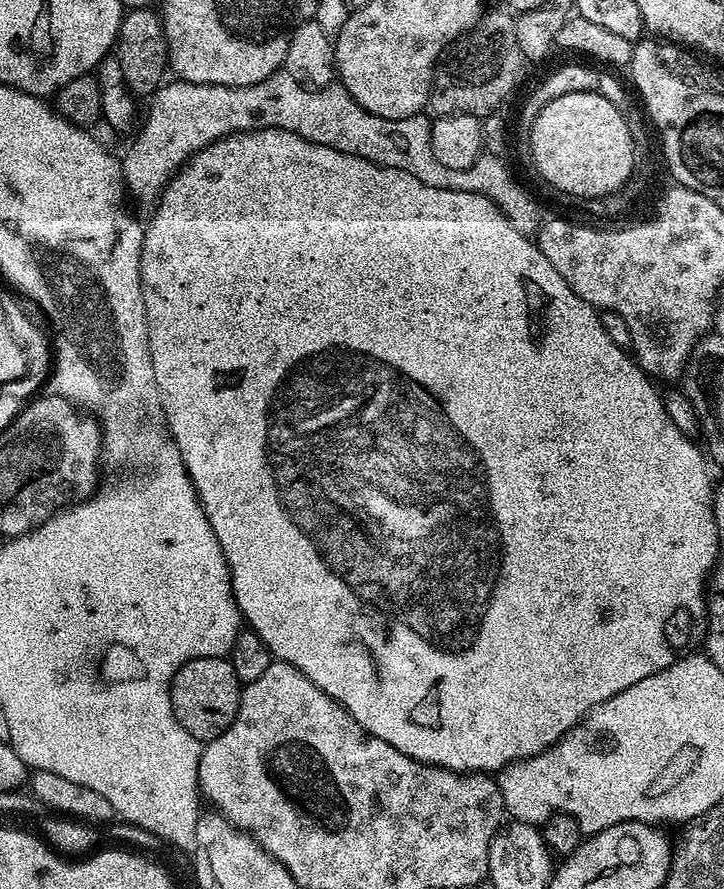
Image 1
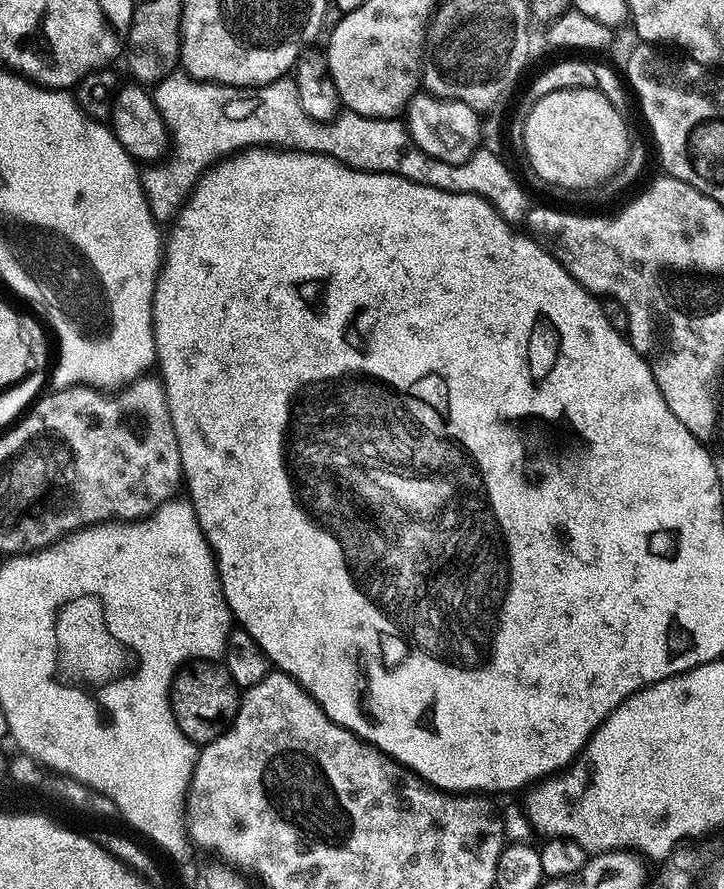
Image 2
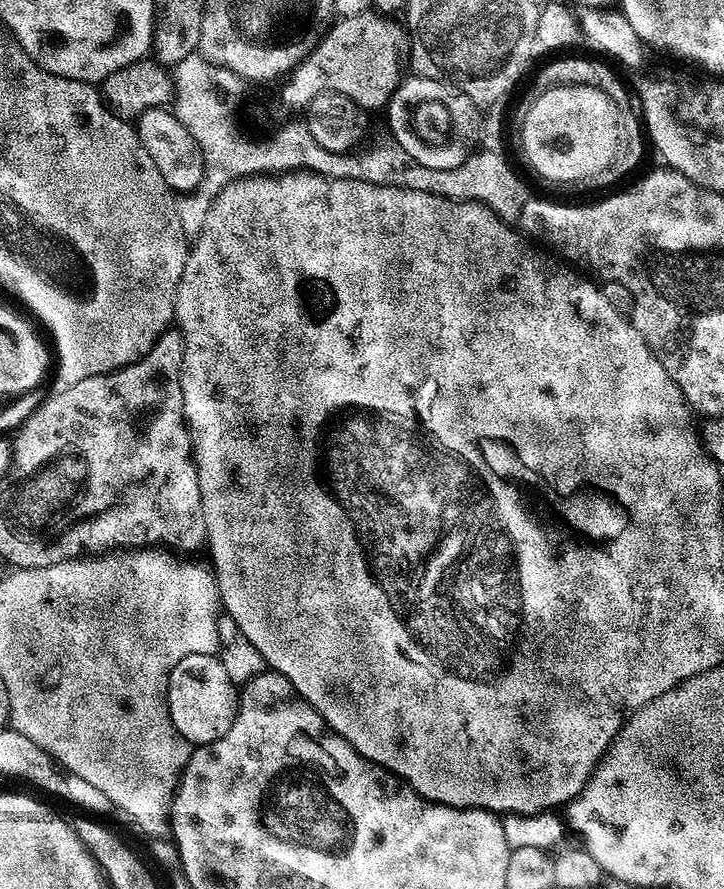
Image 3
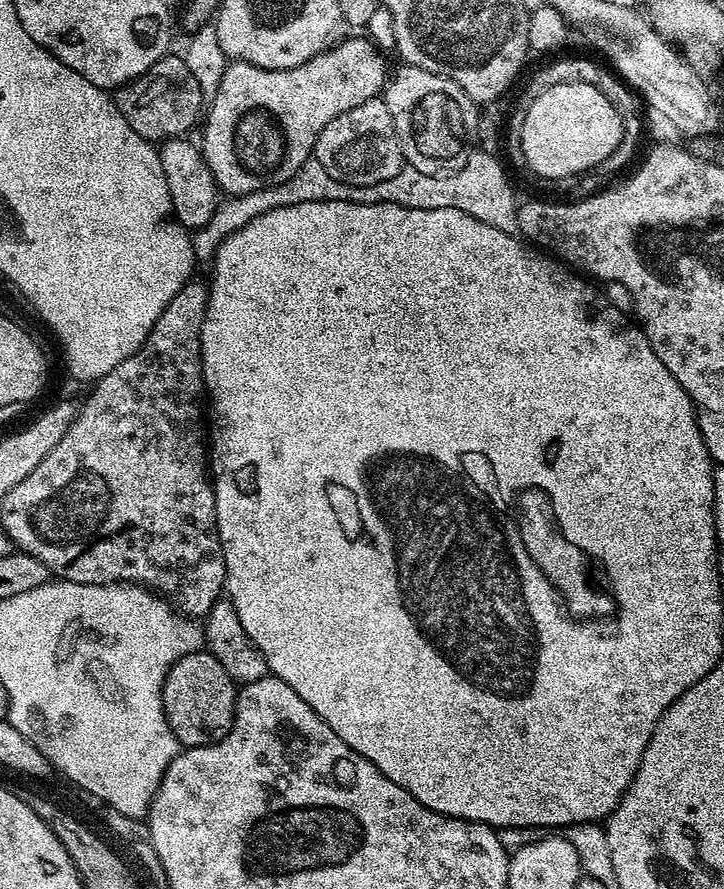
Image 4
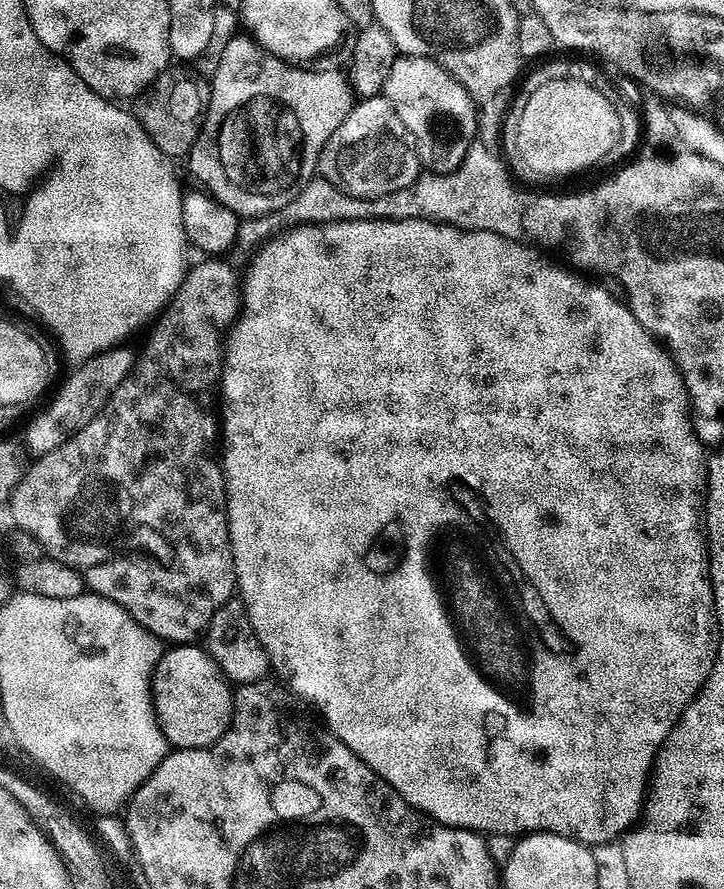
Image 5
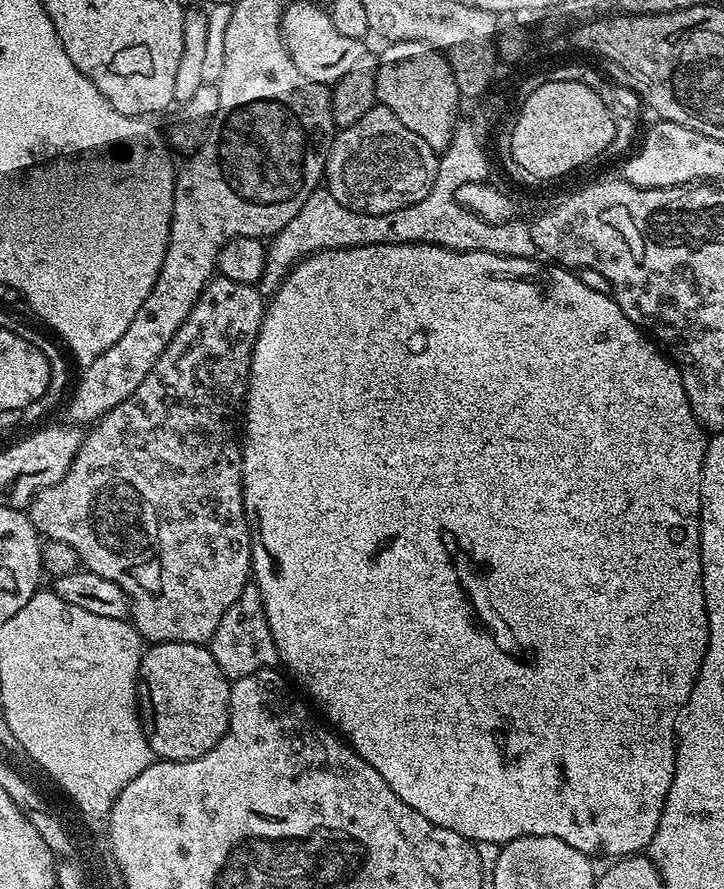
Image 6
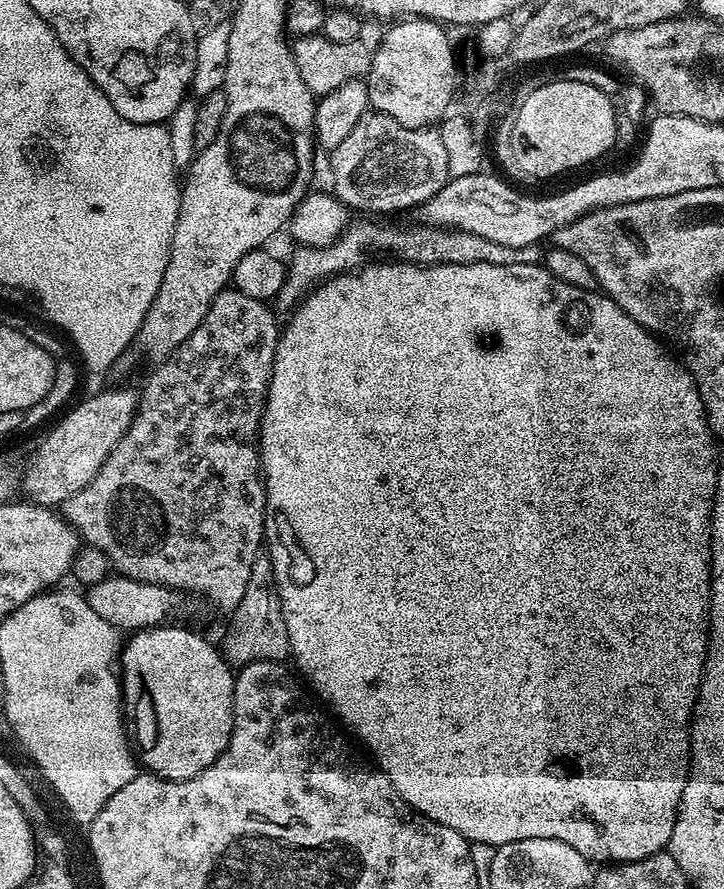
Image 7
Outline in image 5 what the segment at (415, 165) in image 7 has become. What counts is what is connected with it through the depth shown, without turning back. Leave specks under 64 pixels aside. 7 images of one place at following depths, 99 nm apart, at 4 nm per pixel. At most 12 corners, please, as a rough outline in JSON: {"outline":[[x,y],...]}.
{"outline":[[381,94],[353,103],[318,172],[345,196],[397,191],[416,160]]}

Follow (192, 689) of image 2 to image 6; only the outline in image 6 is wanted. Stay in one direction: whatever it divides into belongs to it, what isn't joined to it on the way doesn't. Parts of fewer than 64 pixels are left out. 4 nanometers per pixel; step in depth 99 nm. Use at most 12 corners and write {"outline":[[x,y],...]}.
{"outline":[[152,644],[139,679],[153,757],[193,760],[228,731],[211,651]]}

